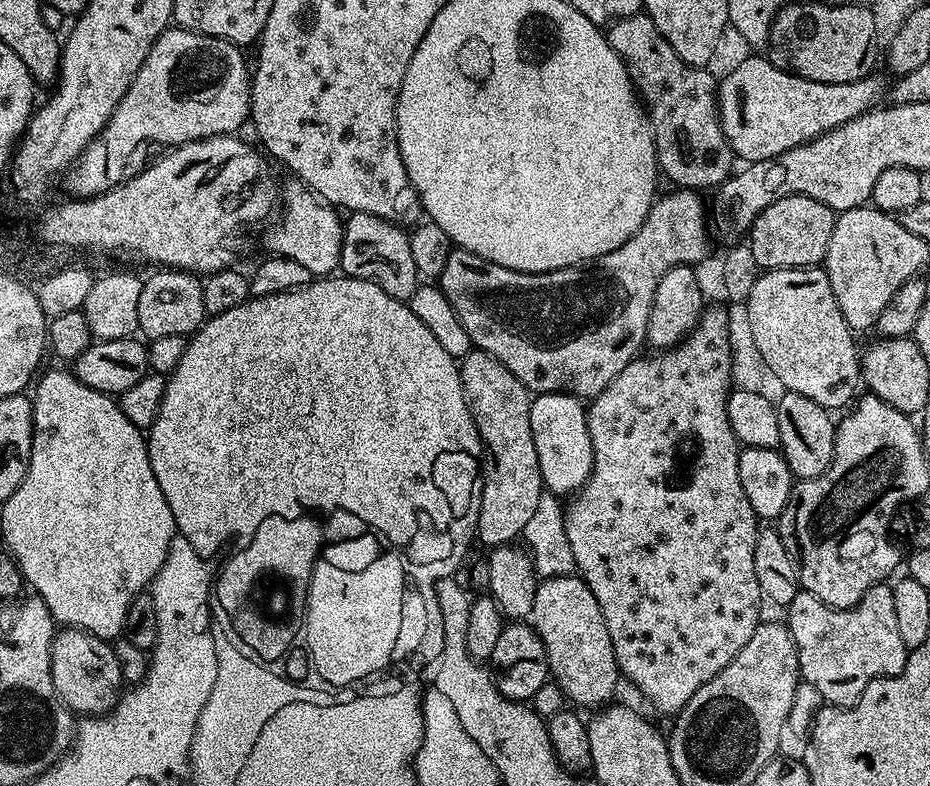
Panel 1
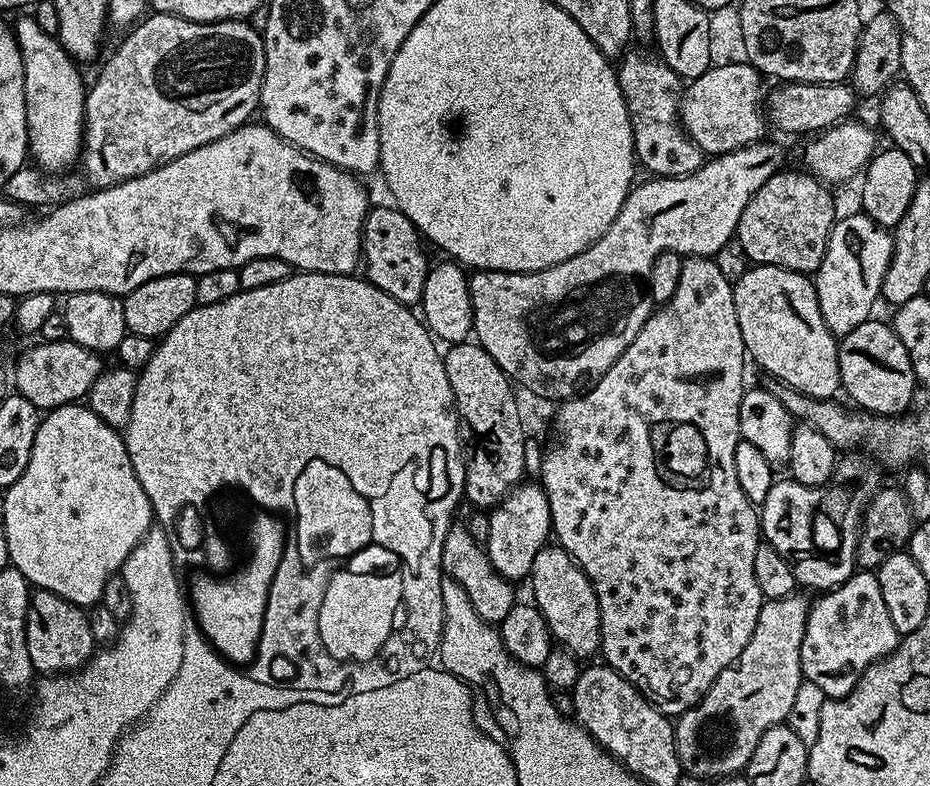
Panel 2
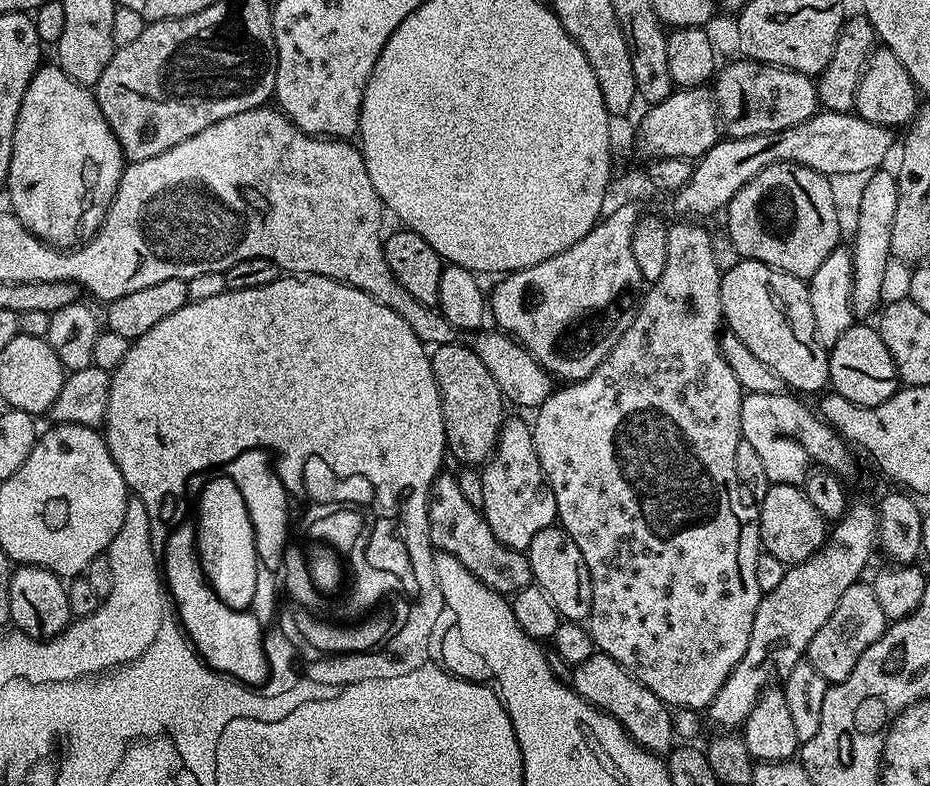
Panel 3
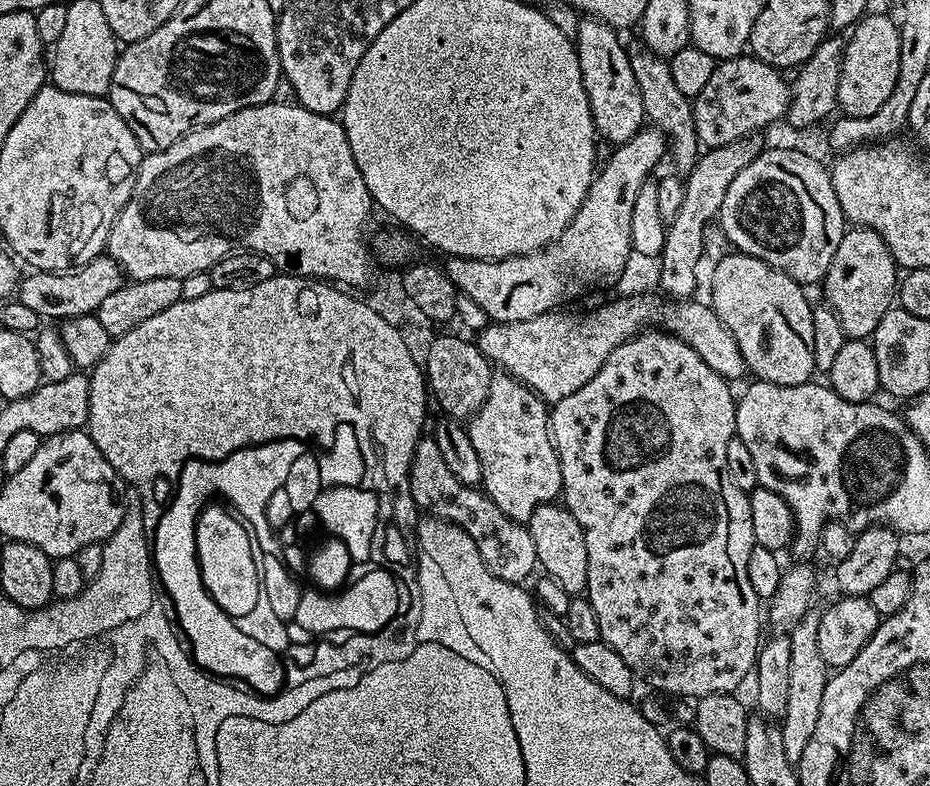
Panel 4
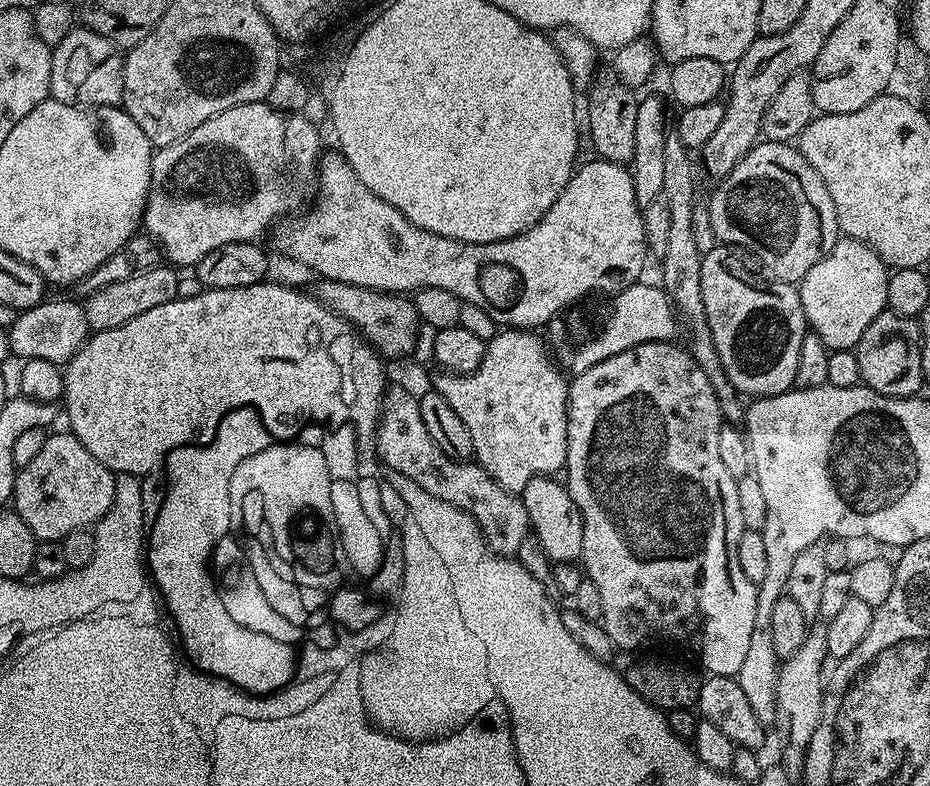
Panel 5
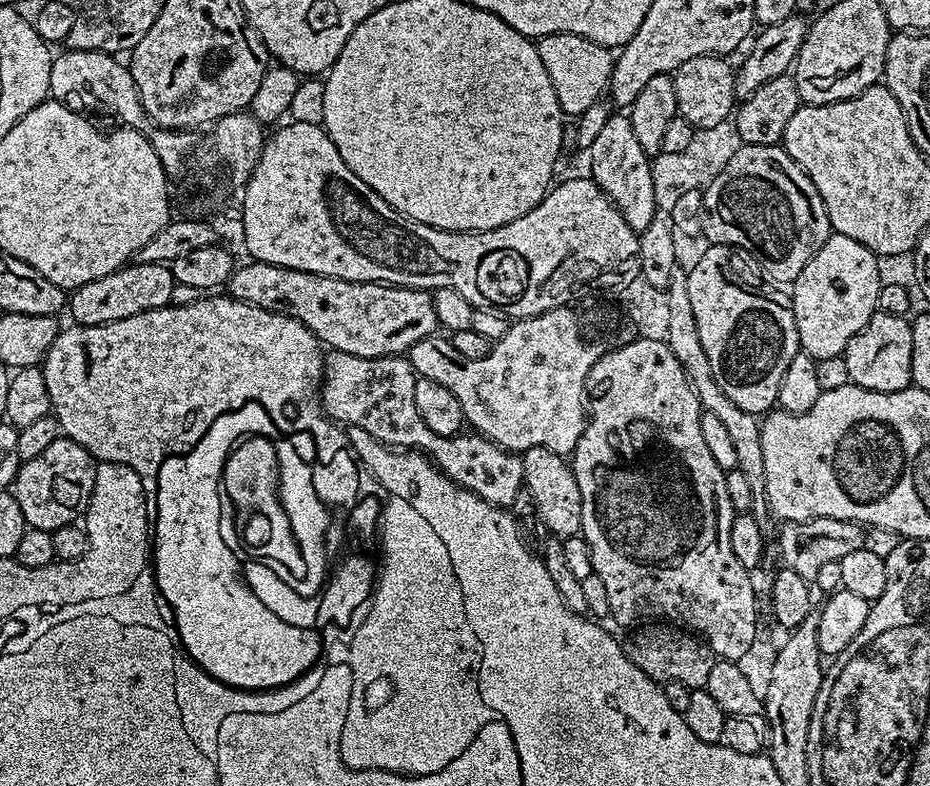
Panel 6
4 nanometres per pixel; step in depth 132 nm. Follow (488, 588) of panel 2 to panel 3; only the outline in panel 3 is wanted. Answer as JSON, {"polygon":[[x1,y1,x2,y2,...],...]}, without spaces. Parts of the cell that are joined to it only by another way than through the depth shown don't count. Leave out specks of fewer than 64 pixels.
{"polygon":[[448,470,441,471,428,490,428,533,436,552,454,554,454,558,458,558,458,562,462,562,462,566,474,574,474,578,496,592,515,594,533,583,527,555,498,542,483,511,466,502,462,490,458,490,456,476,448,473]]}

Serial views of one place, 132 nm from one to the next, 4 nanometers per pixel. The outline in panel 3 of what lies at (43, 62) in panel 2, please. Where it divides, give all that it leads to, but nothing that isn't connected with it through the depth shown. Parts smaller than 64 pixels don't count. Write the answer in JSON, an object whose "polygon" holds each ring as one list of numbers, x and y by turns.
{"polygon":[[41,63,36,73,30,78,26,94,22,98,22,106,18,110,18,122,14,126,14,146,10,154,10,170,8,171,8,183,6,185,8,200,12,203,9,204,10,210,22,222,22,226,29,228,39,240,45,240,45,242,51,244,53,248,71,250,83,244,85,240,92,239,92,237,96,235,96,231,102,226,109,206,112,205,112,199,116,196,116,191,120,185,120,179,122,178,125,167,126,157,124,151,120,149,119,142,114,138,114,134,110,130,110,126,98,106,95,95,93,95,85,85,70,79,70,77,62,71,59,63]]}

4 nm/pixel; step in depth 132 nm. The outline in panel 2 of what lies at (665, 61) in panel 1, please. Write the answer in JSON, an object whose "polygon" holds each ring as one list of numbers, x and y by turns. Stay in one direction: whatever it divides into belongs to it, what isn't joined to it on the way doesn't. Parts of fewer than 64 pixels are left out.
{"polygon":[[625,51,619,57,616,77,626,98,630,126,634,134,634,150,639,167,653,177,689,176,704,165,706,154,688,137,680,126,680,98,682,81,655,51]]}

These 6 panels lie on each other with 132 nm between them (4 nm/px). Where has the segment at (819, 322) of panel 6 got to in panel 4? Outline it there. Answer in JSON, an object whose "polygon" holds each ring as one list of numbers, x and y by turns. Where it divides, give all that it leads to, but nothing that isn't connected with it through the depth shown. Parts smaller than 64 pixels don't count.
{"polygon":[[852,226,845,231,842,242,838,242,834,262,830,262,830,270,822,281,823,288,827,307,838,314,845,337,862,340,871,337,878,322,882,322,882,314,897,299,898,265,879,234,869,228]]}

